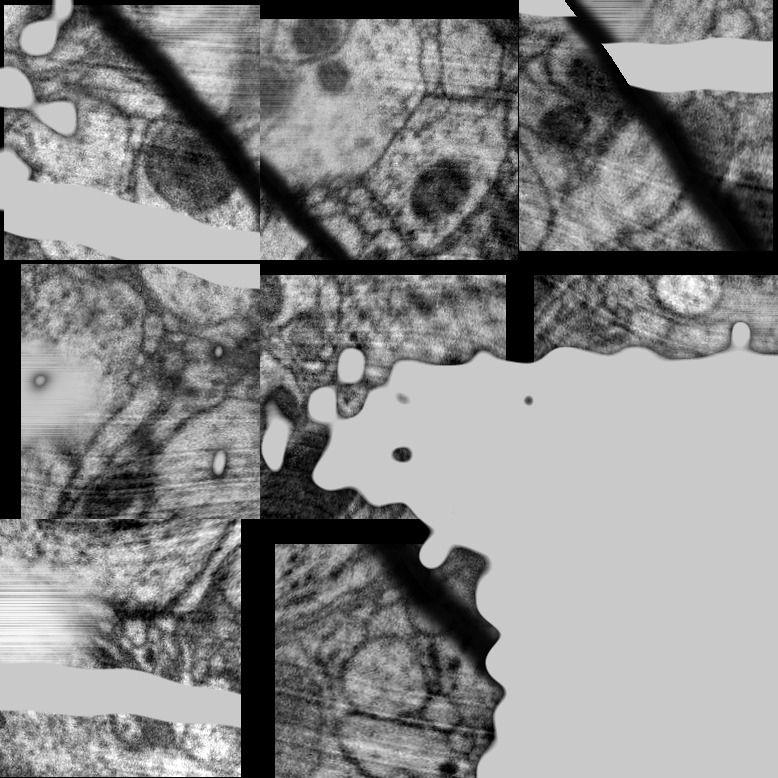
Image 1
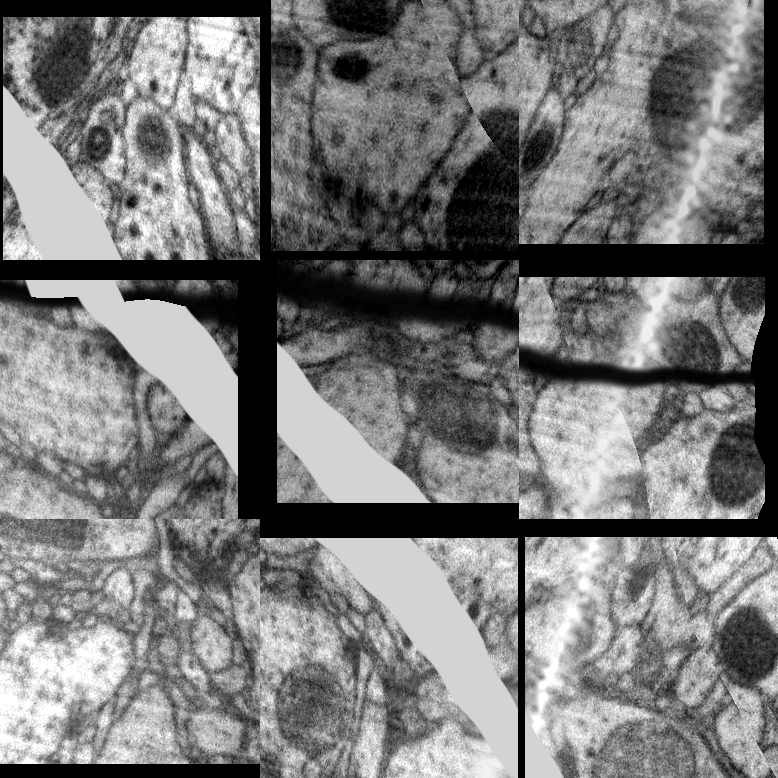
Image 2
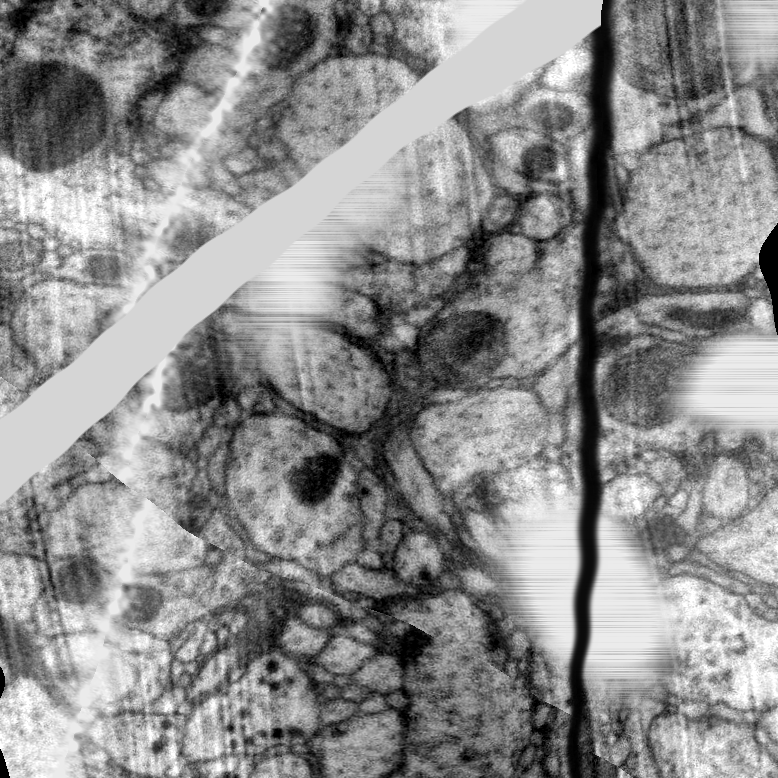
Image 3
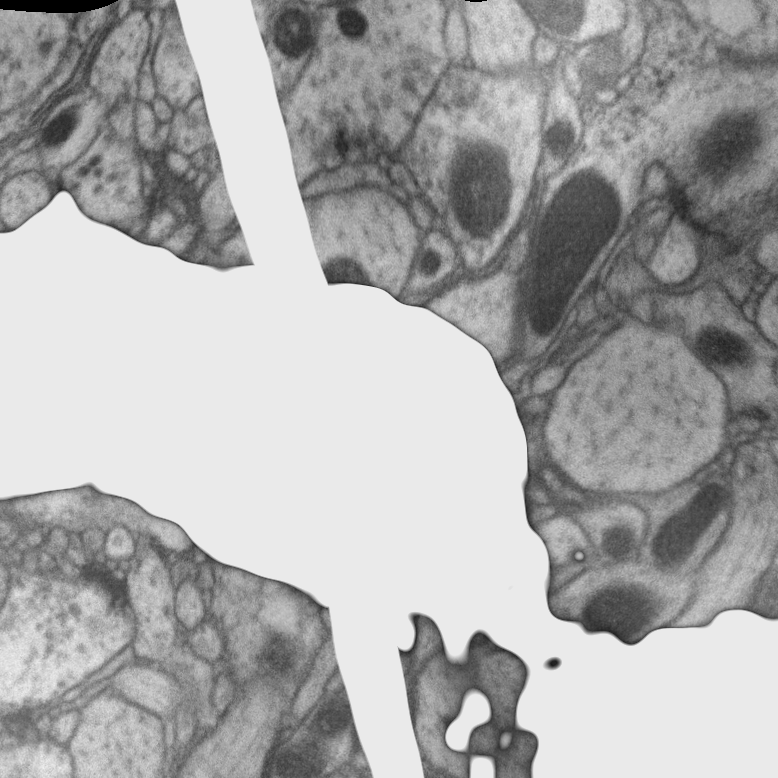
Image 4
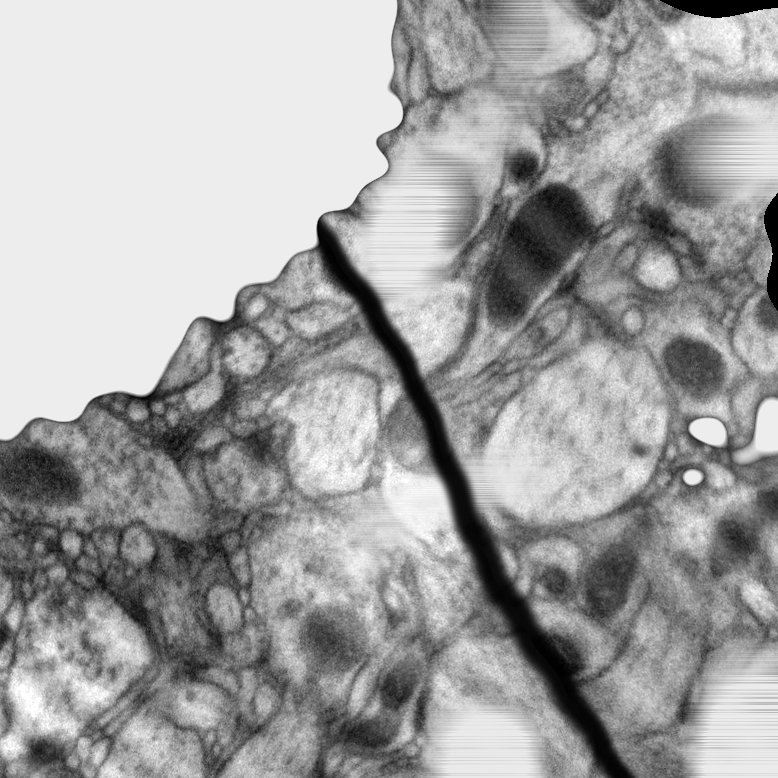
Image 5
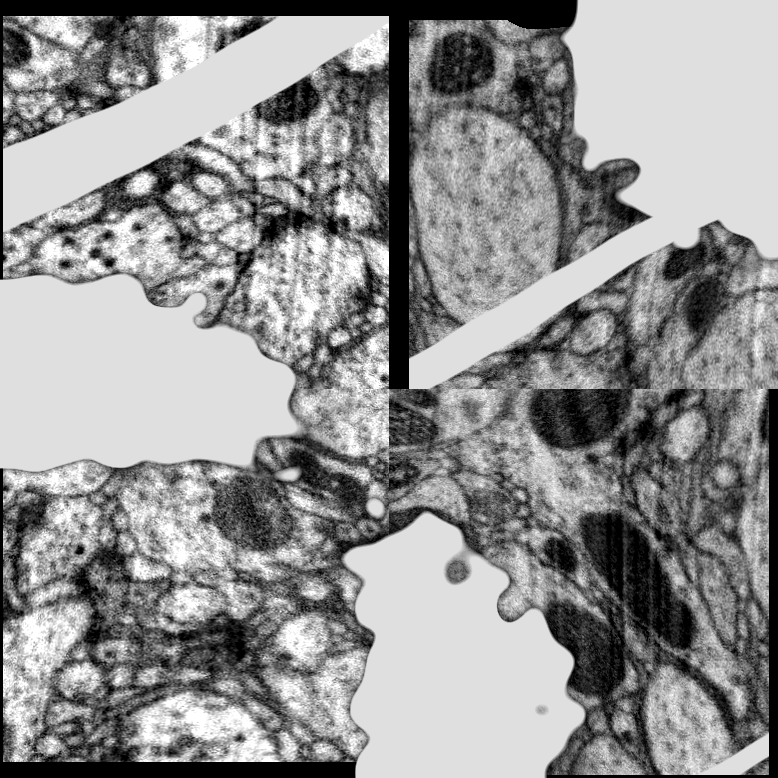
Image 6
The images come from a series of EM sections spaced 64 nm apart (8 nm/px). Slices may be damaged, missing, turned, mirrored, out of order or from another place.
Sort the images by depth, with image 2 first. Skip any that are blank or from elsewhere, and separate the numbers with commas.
2, 3, 6, 5, 4, 1

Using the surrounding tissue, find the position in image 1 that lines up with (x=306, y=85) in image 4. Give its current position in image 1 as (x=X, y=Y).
(x=273, y=146)

